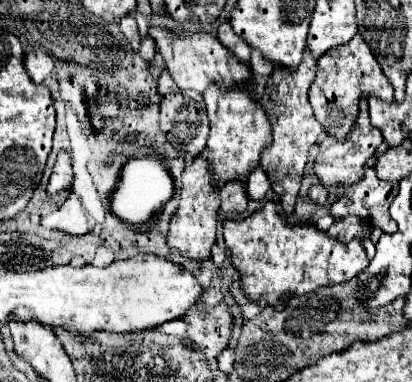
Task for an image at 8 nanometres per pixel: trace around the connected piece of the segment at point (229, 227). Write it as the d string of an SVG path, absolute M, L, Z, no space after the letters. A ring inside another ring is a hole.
M267 201L261 211L243 221L225 221L223 237L229 259L241 275L245 297L275 309L285 309L287 299L281 299L283 295L307 295L319 287L347 283L369 265L359 241L353 239L345 245L311 225L287 225L281 221L273 201Z

